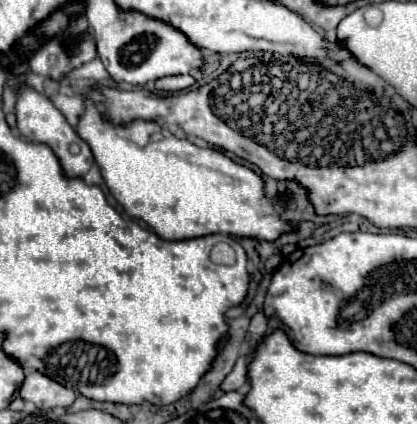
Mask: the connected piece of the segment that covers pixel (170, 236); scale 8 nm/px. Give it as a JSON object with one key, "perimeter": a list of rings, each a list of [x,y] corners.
{"perimeter":[[[88,101],[86,111],[78,123],[78,135],[90,145],[94,161],[100,167],[104,183],[114,195],[114,199],[124,207],[130,217],[146,221],[162,239],[174,241],[204,237],[212,233],[226,233],[236,237],[274,241],[290,229],[288,223],[280,219],[284,201],[278,199],[278,203],[274,203],[266,199],[264,181],[252,169],[234,163],[216,149],[200,149],[186,139],[176,139],[168,129],[160,127],[154,121],[136,119],[128,125],[110,125],[94,107],[94,103]]]}

